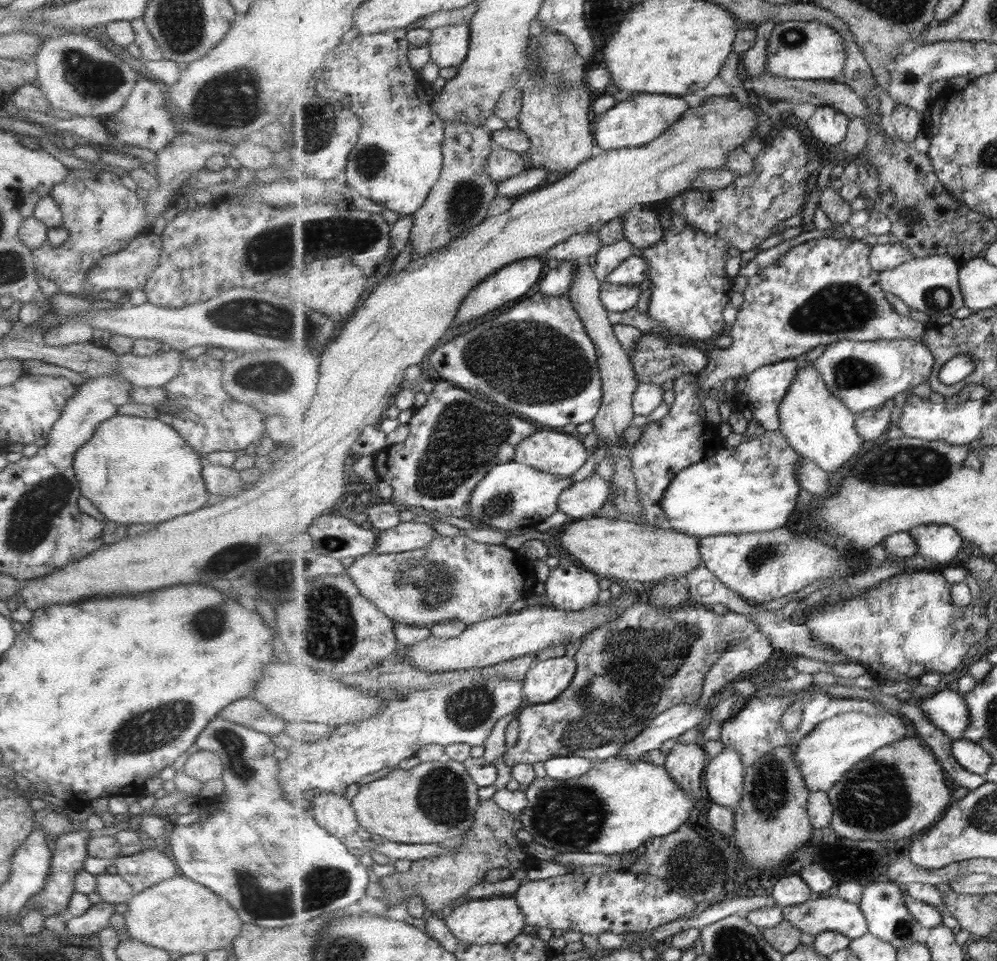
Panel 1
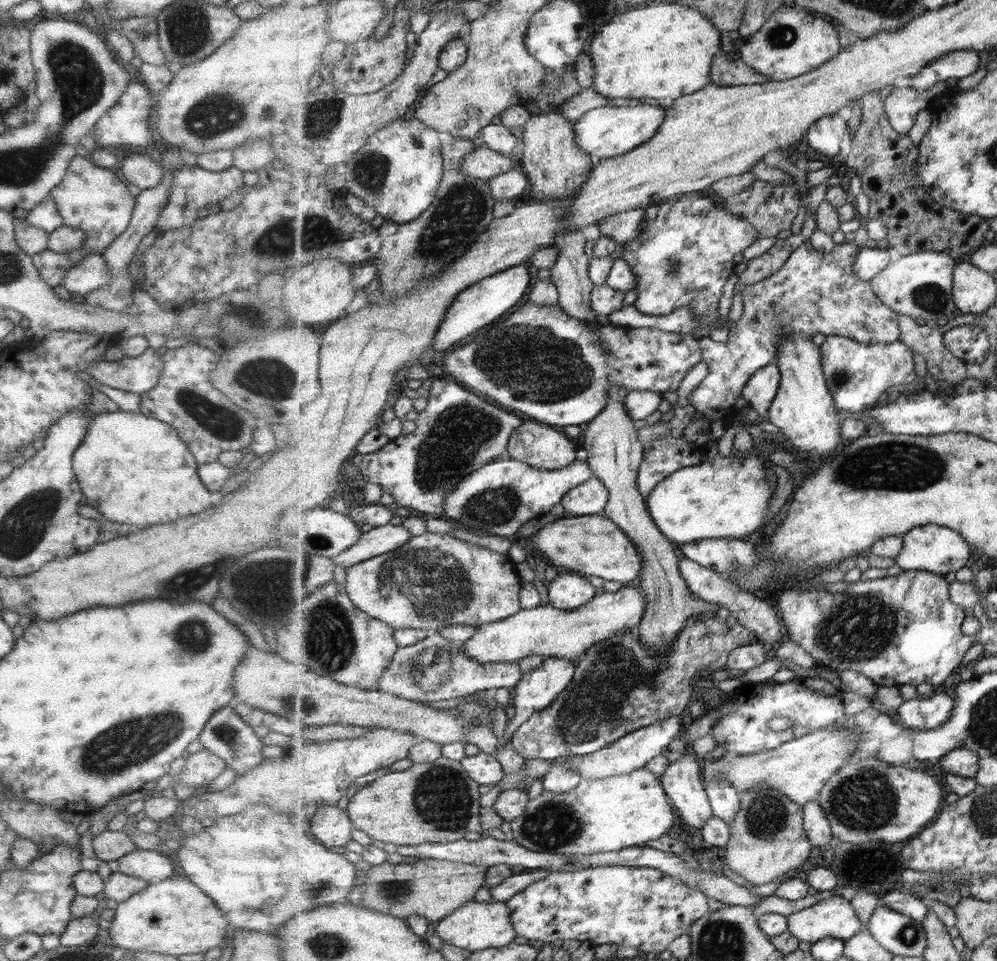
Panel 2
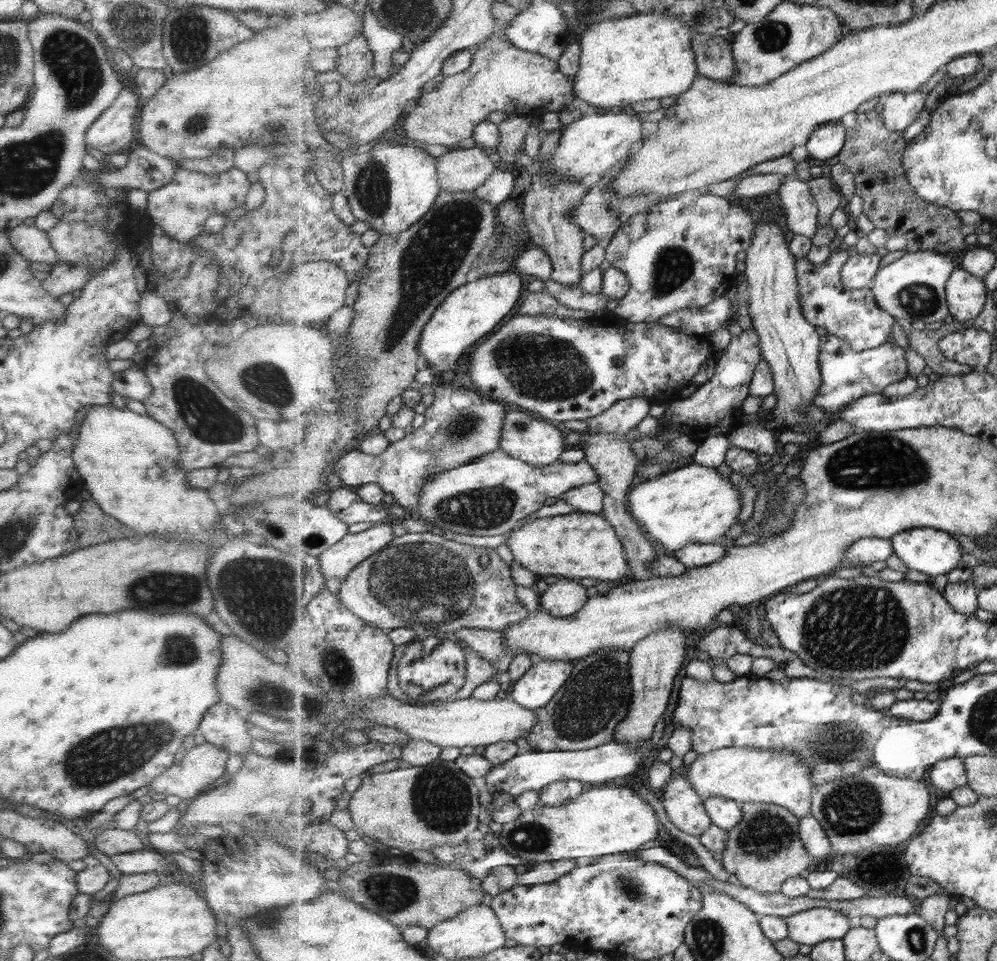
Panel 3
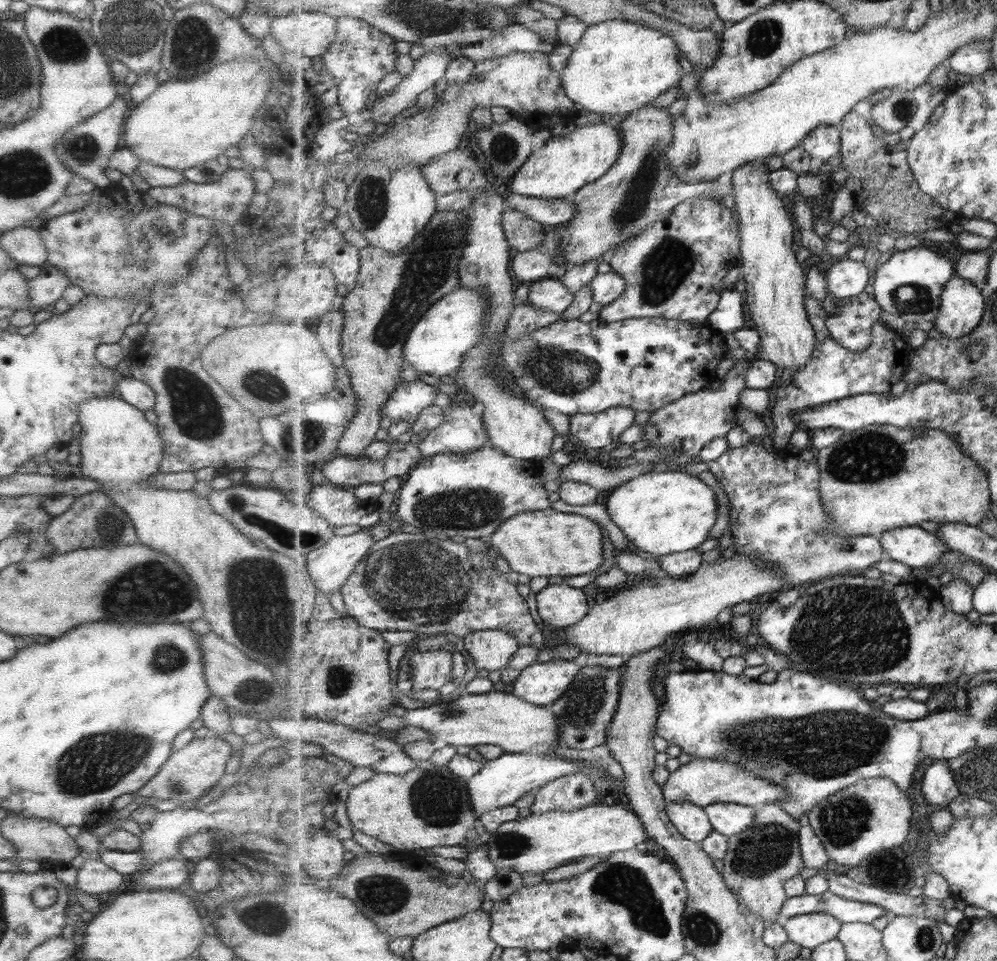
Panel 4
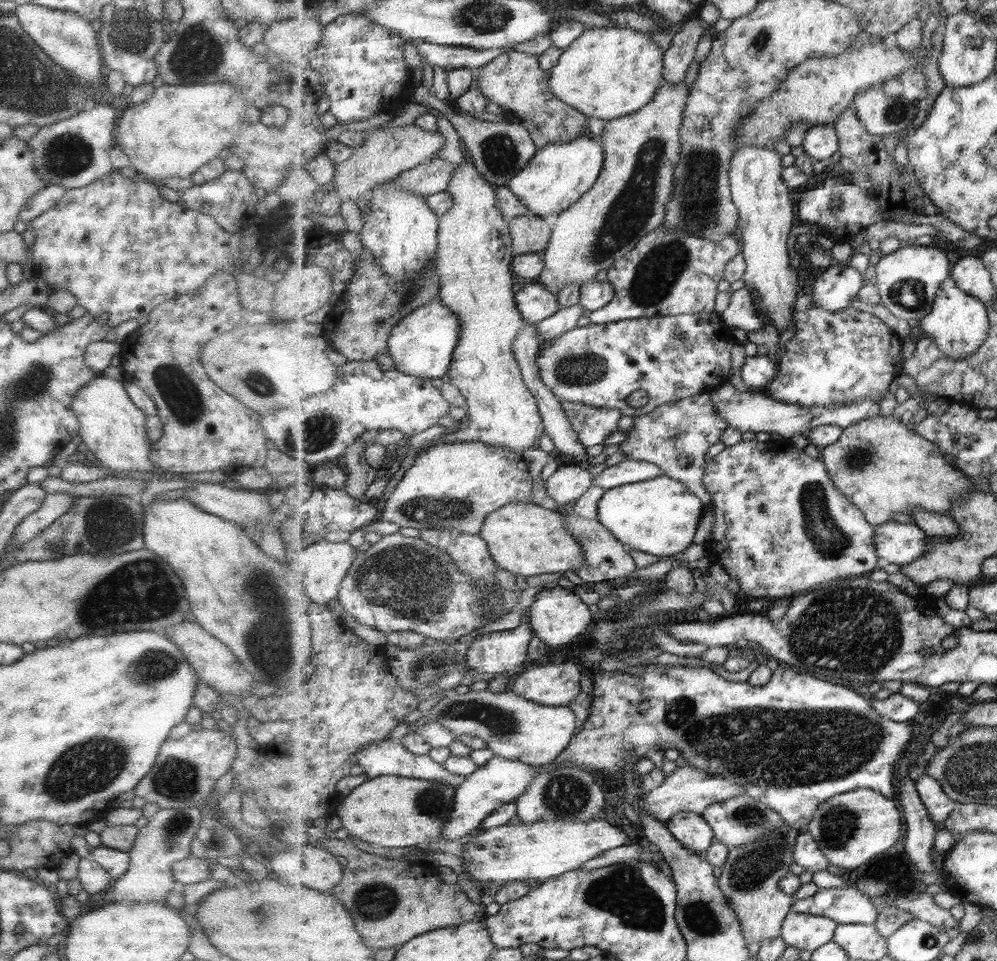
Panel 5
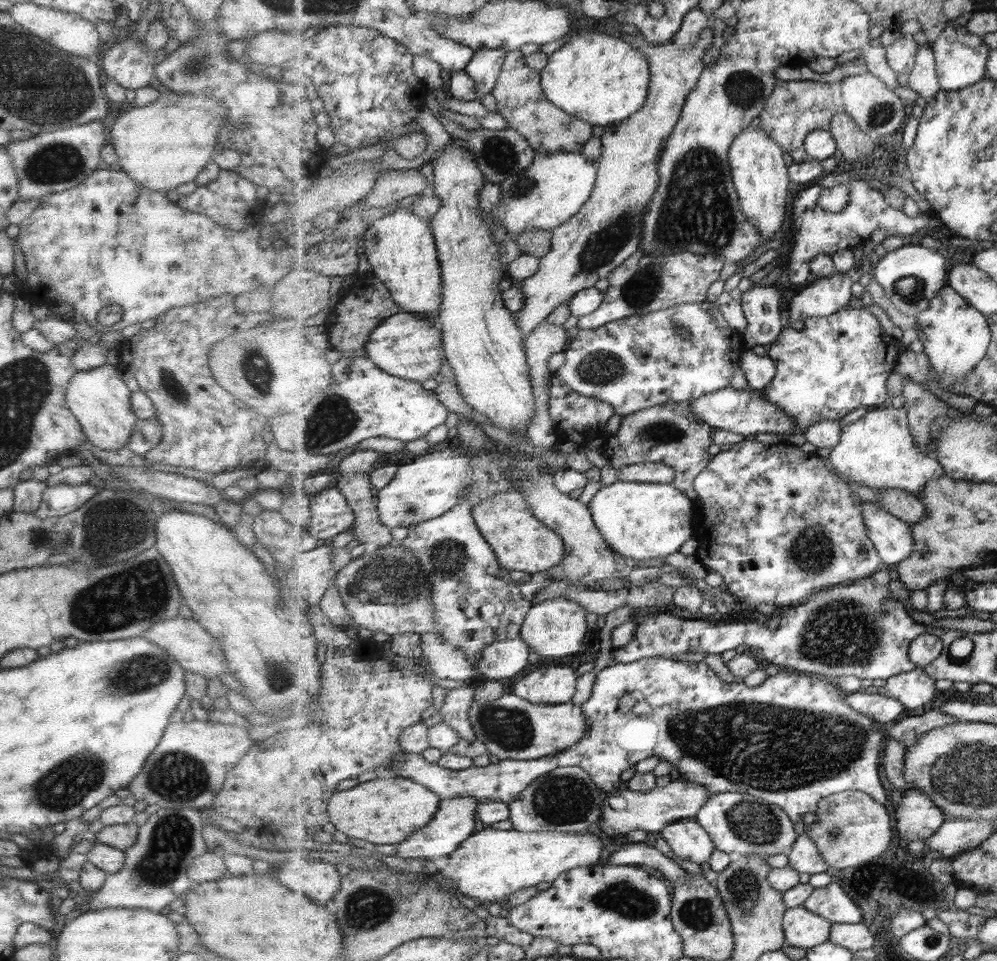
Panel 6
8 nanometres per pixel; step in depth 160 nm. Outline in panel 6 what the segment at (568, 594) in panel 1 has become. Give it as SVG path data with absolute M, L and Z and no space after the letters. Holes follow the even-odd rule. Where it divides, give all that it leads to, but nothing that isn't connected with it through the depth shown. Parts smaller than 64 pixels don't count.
M567 597L550 598L530 608L526 621L523 623L520 634L523 640L531 647L532 652L548 658L564 658L574 656L581 650L581 644L587 636L587 611L586 608L571 602Z

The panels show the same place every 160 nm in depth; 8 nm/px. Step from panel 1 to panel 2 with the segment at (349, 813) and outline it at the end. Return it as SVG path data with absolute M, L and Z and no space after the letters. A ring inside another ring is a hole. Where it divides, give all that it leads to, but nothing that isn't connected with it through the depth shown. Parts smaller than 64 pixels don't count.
M327 805L321 807L311 821L306 822L310 833L322 844L339 850L345 849L351 842L351 832L355 828L347 810Z

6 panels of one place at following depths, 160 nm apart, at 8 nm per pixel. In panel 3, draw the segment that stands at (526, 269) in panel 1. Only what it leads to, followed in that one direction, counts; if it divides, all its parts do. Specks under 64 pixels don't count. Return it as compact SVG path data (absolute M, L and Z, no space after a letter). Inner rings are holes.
M511 267L508 272L481 277L454 290L443 304L438 306L426 329L423 330L422 339L418 344L423 361L435 371L445 372L457 368L463 354L471 346L477 345L487 334L493 334L493 330L503 322L503 318L513 312L521 296L523 278Z

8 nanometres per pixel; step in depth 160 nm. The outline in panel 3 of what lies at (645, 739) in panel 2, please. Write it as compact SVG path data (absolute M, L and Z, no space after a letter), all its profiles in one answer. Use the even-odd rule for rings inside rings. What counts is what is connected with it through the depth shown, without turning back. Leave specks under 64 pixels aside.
M654 740L649 741L649 743L641 743L641 745L623 745L623 743L611 741L607 745L590 750L523 752L509 762L493 765L491 772L486 774L486 788L490 793L511 794L515 798L527 790L539 792L552 782L560 780L580 780L587 786L603 785L609 780L636 774L641 761L645 762L647 758L654 758L657 753L654 745Z

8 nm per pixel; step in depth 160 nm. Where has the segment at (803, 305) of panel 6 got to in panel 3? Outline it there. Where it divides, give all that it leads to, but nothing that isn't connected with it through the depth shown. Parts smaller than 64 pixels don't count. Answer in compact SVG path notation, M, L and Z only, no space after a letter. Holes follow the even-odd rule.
M853 252L850 261L842 270L842 281L849 288L871 287L875 275L881 269L881 256L859 255Z

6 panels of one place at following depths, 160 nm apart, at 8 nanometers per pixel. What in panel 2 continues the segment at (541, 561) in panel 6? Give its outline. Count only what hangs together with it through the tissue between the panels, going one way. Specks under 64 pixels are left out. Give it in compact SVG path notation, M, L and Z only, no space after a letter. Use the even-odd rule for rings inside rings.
M604 514L576 517L563 516L535 532L534 537L529 538L527 541L527 546L529 546L531 552L534 548L537 552L541 552L543 558L547 558L549 564L555 566L559 572L570 571L585 577L599 576L605 581L612 580L613 582L619 582L623 586L637 583L639 573L642 572L641 550L638 550L638 546L635 546L633 539L627 536L625 530L621 530L615 522Z

